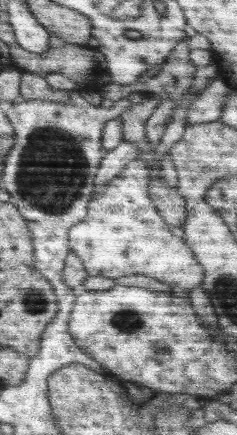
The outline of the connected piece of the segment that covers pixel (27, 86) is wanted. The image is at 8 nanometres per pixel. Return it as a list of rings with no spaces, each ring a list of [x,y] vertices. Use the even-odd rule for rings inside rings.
[[[23,72],[22,82],[19,84],[20,99],[41,100],[52,102],[66,102],[71,98],[72,90],[54,89],[46,83],[46,79],[36,73]]]

